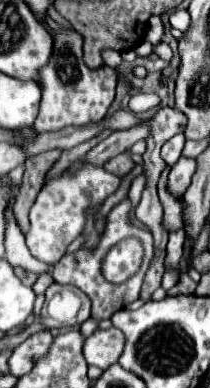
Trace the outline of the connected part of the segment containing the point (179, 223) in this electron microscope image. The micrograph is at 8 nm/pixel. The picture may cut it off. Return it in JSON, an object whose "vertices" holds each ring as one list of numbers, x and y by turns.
{"vertices":[[166,165,157,184,157,193,164,211,163,225,172,232,183,227,181,202,167,190,167,179,171,167]]}

